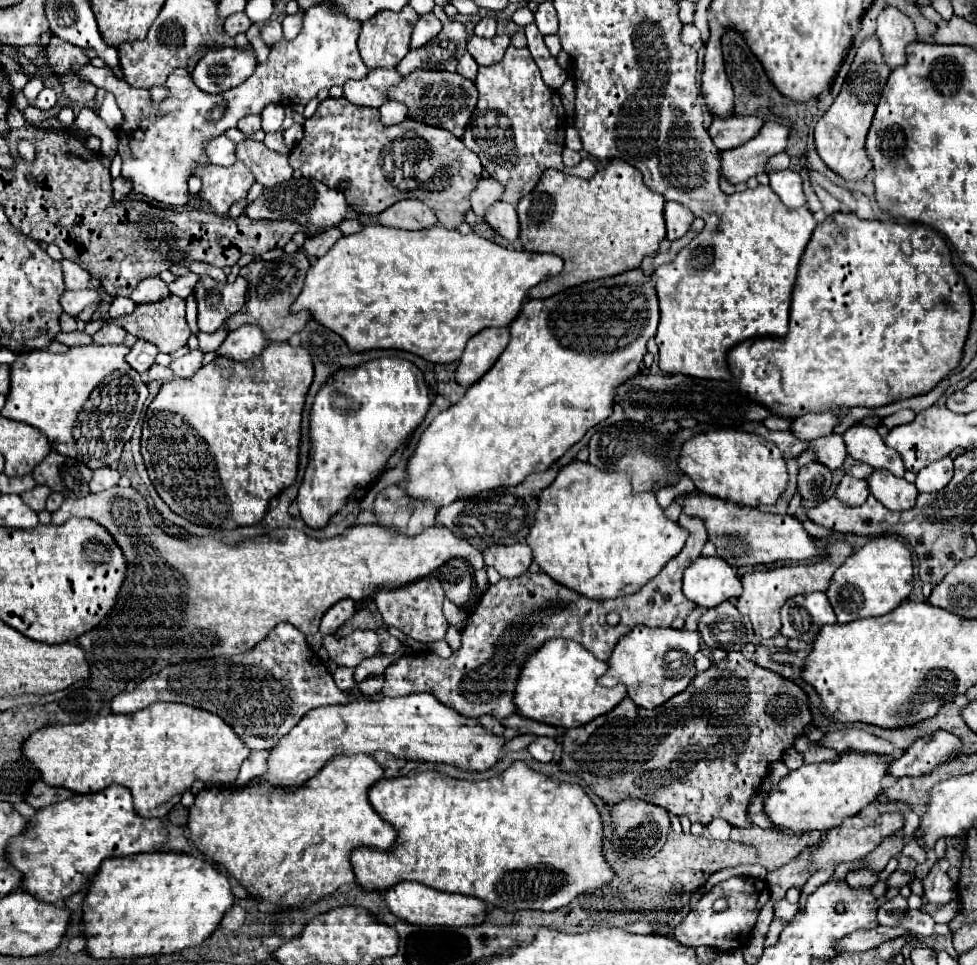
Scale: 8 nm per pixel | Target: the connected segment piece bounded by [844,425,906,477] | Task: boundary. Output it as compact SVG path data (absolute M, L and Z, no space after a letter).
M866 425L850 427L844 433L844 443L846 443L848 453L862 463L888 469L896 477L902 477L906 471L898 451L890 449L874 427L866 427Z

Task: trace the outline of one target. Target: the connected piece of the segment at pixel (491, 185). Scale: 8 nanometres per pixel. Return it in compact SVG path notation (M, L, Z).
M484 177L478 187L474 189L470 201L472 201L472 211L476 213L478 219L484 219L488 207L492 207L496 201L502 199L502 191L504 187L500 183L496 183L496 179L492 177Z

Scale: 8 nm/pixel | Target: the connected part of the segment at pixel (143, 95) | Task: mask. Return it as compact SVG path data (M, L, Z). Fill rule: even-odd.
M322 1L318 7L306 9L304 25L296 39L284 39L282 43L270 47L270 57L264 65L258 65L242 85L218 95L200 91L192 77L182 69L176 69L168 77L166 85L172 95L162 103L150 103L150 93L146 89L134 89L126 81L116 79L108 67L94 67L92 63L86 63L74 73L78 79L110 91L124 111L126 119L122 129L118 129L122 177L132 179L134 191L146 195L148 199L156 199L166 205L184 205L190 201L186 181L190 177L192 163L208 163L202 153L202 141L236 127L242 117L260 113L268 103L290 99L300 101L300 105L308 105L308 101L322 89L344 85L348 79L362 79L368 73L368 67L360 59L356 47L358 31L358 19L350 19L344 11L334 11L330 1Z

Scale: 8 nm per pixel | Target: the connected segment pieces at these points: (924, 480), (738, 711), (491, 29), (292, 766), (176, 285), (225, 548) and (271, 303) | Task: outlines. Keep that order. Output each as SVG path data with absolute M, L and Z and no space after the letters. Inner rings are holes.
M944 457L916 473L916 487L920 493L936 493L944 489L952 479L952 459Z
M732 651L726 655L726 659L722 659L720 663L716 665L710 665L708 671L704 673L698 673L692 683L688 685L686 691L682 691L682 695L676 695L672 697L670 701L666 701L662 707L656 707L656 709L644 709L644 707L638 707L634 701L630 701L630 697L626 697L620 705L616 705L612 711L608 711L606 715L600 715L598 719L586 723L586 725L580 725L580 727L574 727L574 729L568 729L564 733L564 753L562 753L562 759L560 759L560 765L564 771L568 773L574 773L578 775L580 779L584 779L592 789L594 793L604 799L608 805L614 805L618 801L624 801L624 799L642 799L642 801L648 801L648 803L654 803L654 805L660 805L664 807L668 813L674 813L678 817L686 815L692 823L702 823L702 825L708 825L712 819L716 817L722 817L726 819L730 825L734 827L752 827L752 821L748 817L748 807L750 807L750 799L754 797L754 793L762 787L768 771L770 771L770 765L776 763L776 761L782 761L784 753L794 747L794 741L796 737L804 735L806 729L812 725L812 713L810 713L810 699L806 695L806 691L802 687L798 687L794 681L782 677L780 673L774 673L770 669L764 669L764 667L758 667L754 661L748 661L740 651Z
M492 17L480 19L478 25L476 25L476 35L480 35L480 37L494 37L496 35L496 19L492 19Z
M416 693L396 699L386 697L382 701L358 695L358 699L344 705L308 711L294 731L284 735L276 747L270 749L266 773L258 781L280 787L300 787L336 755L374 753L378 749L402 759L452 763L470 771L486 771L506 755L498 735L488 733L478 719L468 719L456 713L452 707L438 703L438 699L434 699L430 693Z
M190 273L190 275L184 275L184 277L178 277L174 283L170 283L170 293L176 293L180 297L188 297L192 291L194 291L194 285L198 283L198 275L196 273Z
M118 485L80 499L66 499L62 507L52 513L52 523L62 525L70 517L90 517L104 525L128 561L126 583L114 611L96 629L78 637L88 661L108 679L144 681L164 667L182 661L250 651L278 623L292 623L302 633L316 633L322 615L334 603L342 599L360 601L376 595L378 589L398 589L428 577L454 557L466 559L476 571L484 569L482 551L442 525L432 525L414 537L392 535L380 525L354 525L330 539L314 539L298 529L274 529L270 535L258 539L224 545L214 537L176 539L164 533L148 515L146 499L134 487Z
M298 251L296 255L282 255L272 261L252 261L246 267L242 267L240 275L246 277L248 281L246 303L238 313L234 313L226 321L228 329L236 329L242 323L258 323L270 335L270 341L288 341L294 333L300 333L312 315L310 311L292 313L290 307L304 287L308 269L310 269L310 263L306 259L306 253L302 251Z

